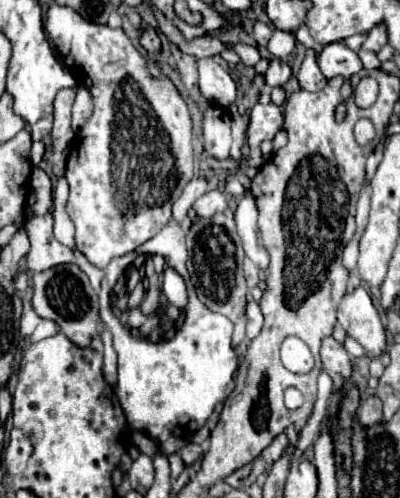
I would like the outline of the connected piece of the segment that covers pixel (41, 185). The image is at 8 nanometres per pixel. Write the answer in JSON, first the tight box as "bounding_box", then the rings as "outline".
{"bounding_box":[30,168,52,216],"outline":[[[34,168],[32,186],[34,186],[34,192],[36,192],[36,204],[32,206],[30,216],[46,214],[50,210],[50,206],[52,206],[52,182],[50,182],[48,174],[44,170],[40,170],[40,168]]]}

